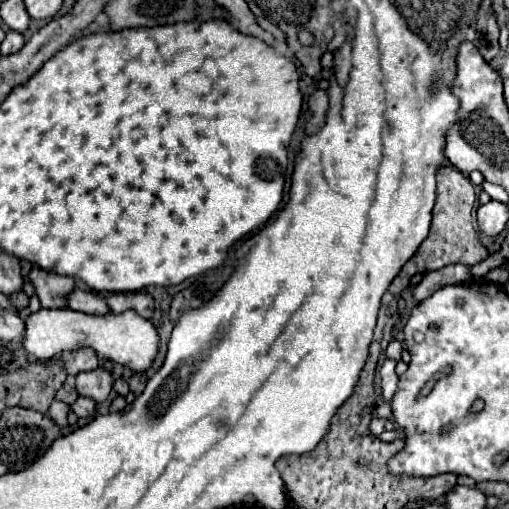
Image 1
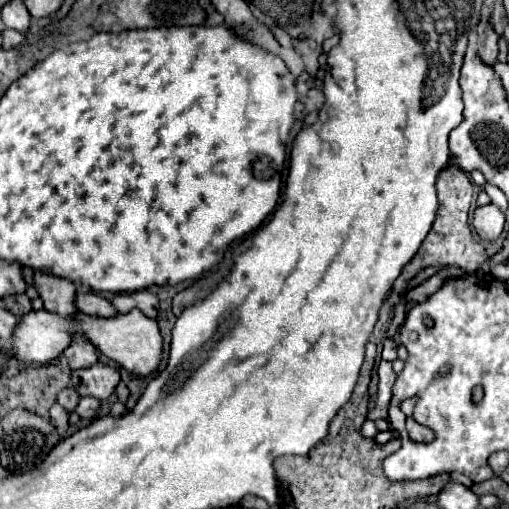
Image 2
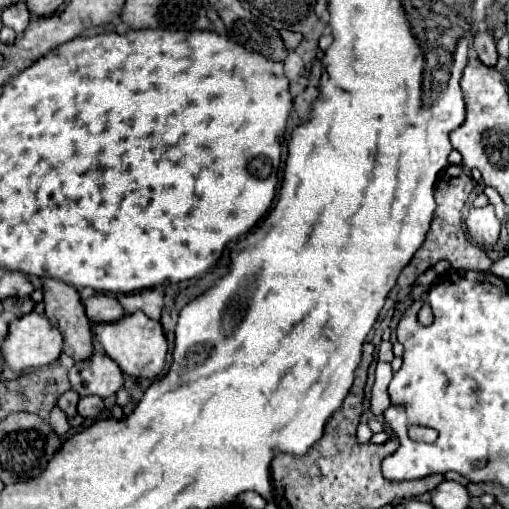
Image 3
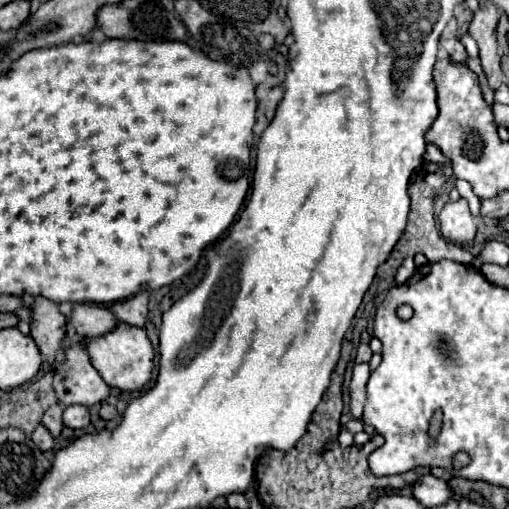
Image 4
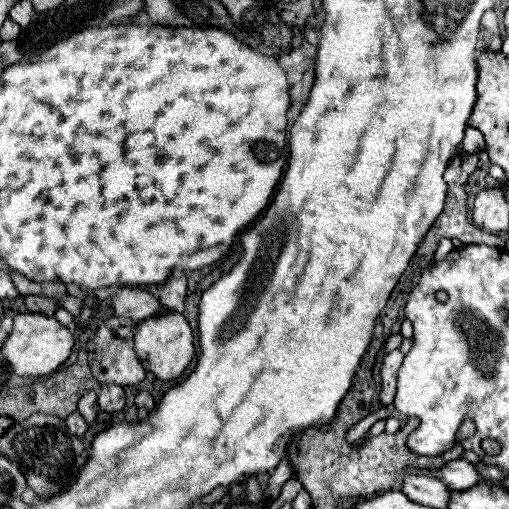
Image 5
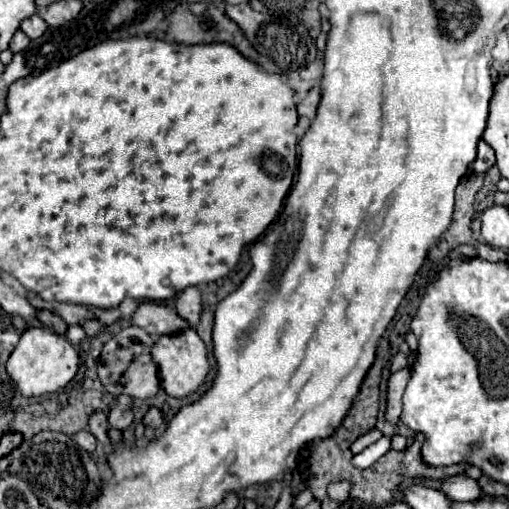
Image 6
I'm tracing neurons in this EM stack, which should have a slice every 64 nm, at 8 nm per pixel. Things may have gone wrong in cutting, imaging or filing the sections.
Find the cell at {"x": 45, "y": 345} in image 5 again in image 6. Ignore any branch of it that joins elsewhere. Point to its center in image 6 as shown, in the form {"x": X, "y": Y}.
{"x": 45, "y": 363}

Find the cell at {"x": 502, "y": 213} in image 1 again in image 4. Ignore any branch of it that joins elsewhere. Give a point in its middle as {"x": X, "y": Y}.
{"x": 455, "y": 221}

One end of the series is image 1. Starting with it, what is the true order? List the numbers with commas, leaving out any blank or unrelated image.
1, 2, 3, 4, 5, 6

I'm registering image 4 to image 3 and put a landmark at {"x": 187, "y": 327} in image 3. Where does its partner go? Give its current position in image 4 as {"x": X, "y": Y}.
{"x": 168, "y": 333}

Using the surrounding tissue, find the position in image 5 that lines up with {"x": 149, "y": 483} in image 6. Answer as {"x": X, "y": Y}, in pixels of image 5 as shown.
{"x": 140, "y": 469}

